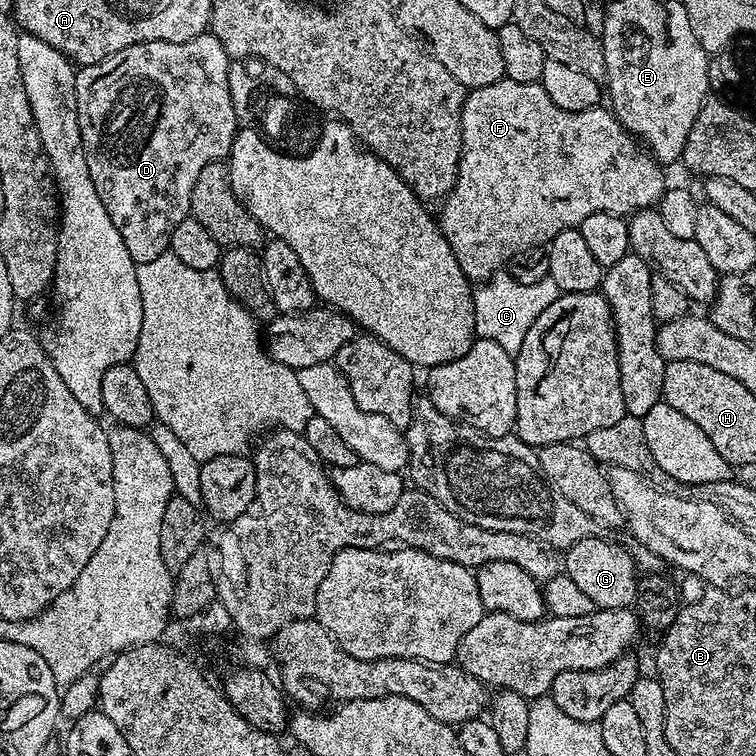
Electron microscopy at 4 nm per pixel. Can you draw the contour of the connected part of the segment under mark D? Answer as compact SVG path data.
M205 34L198 38L190 38L190 42L159 40L126 46L126 50L118 50L118 54L102 62L83 65L76 73L78 130L82 134L86 166L90 166L90 182L94 182L94 190L98 190L98 198L102 198L102 206L106 206L106 214L110 214L110 222L114 222L118 234L122 234L122 242L126 242L126 250L130 250L130 258L138 266L158 258L158 254L169 251L174 226L178 226L178 222L185 220L191 210L194 181L198 179L198 174L202 174L202 166L210 166L210 162L221 162L232 151L232 143L238 131L238 121L234 102L230 98L229 63L230 57L222 46L222 42L218 42L216 36Z

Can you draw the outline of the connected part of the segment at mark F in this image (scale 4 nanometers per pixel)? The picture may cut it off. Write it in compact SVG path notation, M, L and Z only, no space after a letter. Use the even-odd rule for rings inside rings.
M505 78L490 86L471 89L464 97L464 113L462 114L462 150L464 153L460 155L460 169L454 186L448 191L447 196L443 197L442 203L439 205L439 207L441 206L440 212L438 211L440 229L446 242L450 242L450 250L454 250L454 258L458 258L458 266L462 266L462 274L466 274L466 278L473 282L488 281L507 265L510 258L514 258L514 254L525 252L527 248L546 246L555 236L562 234L562 230L579 228L582 218L590 218L590 214L609 212L615 216L627 217L633 212L648 210L659 205L660 197L666 191L664 176L660 173L661 165L647 151L640 152L639 147L641 148L641 145L620 125L620 121L607 107L597 106L577 112L562 110L558 106L554 106L550 94L546 94L546 90L539 82L527 84Z

